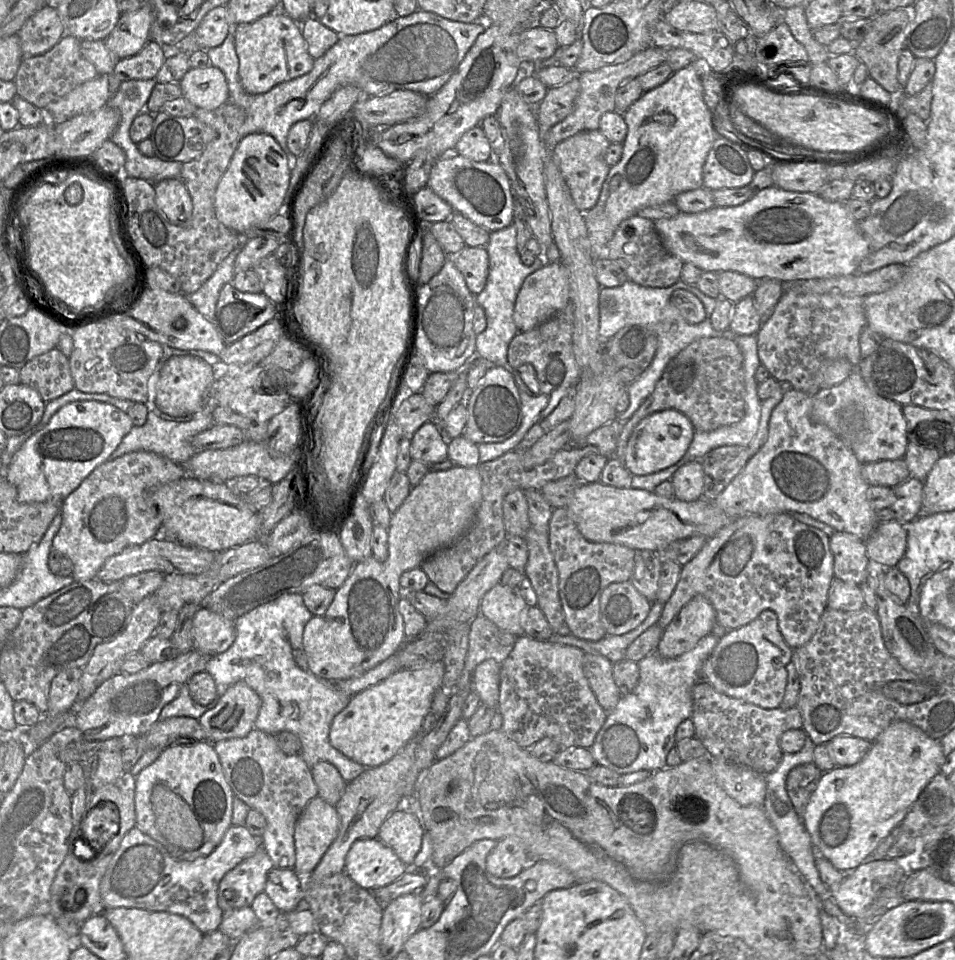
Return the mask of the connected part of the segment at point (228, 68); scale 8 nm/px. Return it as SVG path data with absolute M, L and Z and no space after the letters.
M417 9L412 14L394 17L381 27L355 35L346 35L314 60L312 69L297 78L282 82L263 94L248 94L242 87L239 77L239 59L235 51L234 35L231 31L217 47L206 49L211 65L220 69L225 75L229 101L241 107L246 113L246 120L239 129L240 140L248 134L265 133L271 135L286 153L291 171L296 165L296 156L287 145L287 137L292 125L302 120L316 117L322 104L339 88L347 85L356 86L364 96L379 96L395 90L410 90L425 96L436 93L455 73L477 37L491 25L489 18L481 16L479 23L463 23L446 19L432 12Z

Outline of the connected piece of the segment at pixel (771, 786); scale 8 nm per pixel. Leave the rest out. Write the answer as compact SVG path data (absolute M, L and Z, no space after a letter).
M806 734L802 749L795 753L783 753L778 767L768 774L764 774L767 782L767 793L763 808L767 817L776 829L779 835L779 841L782 849L793 862L796 870L806 881L810 892L819 897L830 896L829 888L822 882L815 860L815 848L812 844L810 834L806 830L802 819L796 813L791 799L786 790L786 778L788 773L796 766L814 761L813 752L815 744Z

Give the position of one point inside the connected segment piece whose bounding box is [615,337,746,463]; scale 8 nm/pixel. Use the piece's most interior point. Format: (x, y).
(705, 381)

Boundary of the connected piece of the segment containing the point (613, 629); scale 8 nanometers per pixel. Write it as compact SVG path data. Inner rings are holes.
M631 581L609 584L600 597L600 618L607 635L622 635L638 627L647 617L652 603L641 595Z

